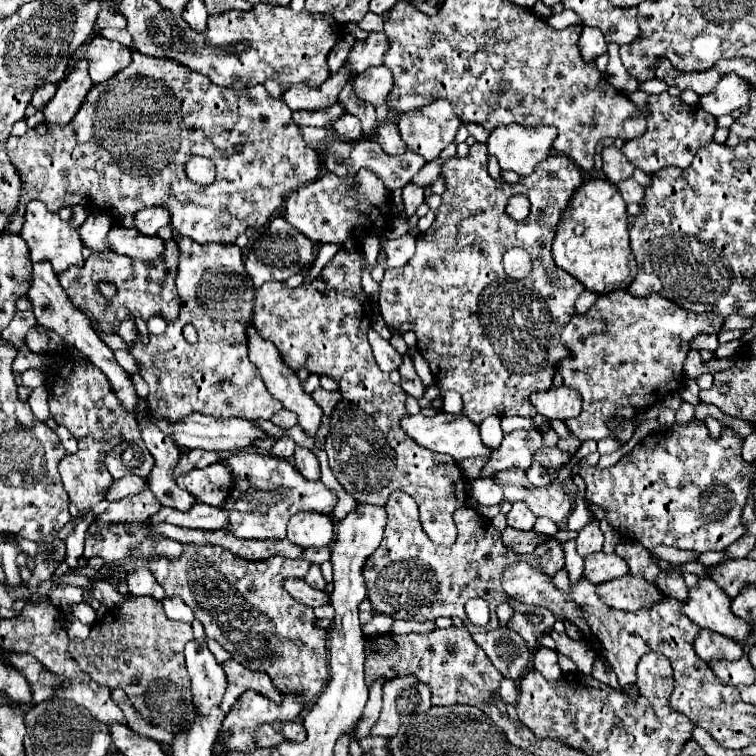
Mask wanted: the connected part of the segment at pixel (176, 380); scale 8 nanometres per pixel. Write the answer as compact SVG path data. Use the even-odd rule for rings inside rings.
M176 233L174 239L180 251L180 265L176 275L176 289L182 305L180 315L176 317L176 321L168 323L162 335L148 333L148 343L142 343L138 333L136 341L128 345L130 355L140 363L140 375L150 385L150 395L146 399L150 413L158 419L168 419L172 423L190 413L204 413L216 419L226 417L270 419L276 411L282 409L282 405L268 393L260 373L256 373L254 365L248 359L246 325L254 315L256 291L244 269L240 249L236 245L198 245L188 237L180 237L180 233ZM188 323L194 325L198 333L198 341L194 345L190 345L182 337L182 327Z

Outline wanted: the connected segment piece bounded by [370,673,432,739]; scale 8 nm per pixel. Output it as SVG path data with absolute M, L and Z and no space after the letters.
M408 673L404 677L394 677L384 685L384 705L370 733L386 739L394 737L406 717L432 707L430 697L428 685L424 685L416 675Z

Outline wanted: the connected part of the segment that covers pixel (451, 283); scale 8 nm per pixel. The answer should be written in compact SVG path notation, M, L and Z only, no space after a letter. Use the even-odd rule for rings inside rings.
M475 142L470 146L470 155L466 159L460 159L460 157L452 157L448 159L444 165L442 165L442 175L446 177L446 185L448 189L444 191L442 195L442 205L438 209L438 215L432 223L432 227L424 233L418 235L416 239L416 253L412 255L412 259L404 265L404 267L398 267L398 269L386 269L384 273L384 279L380 281L380 313L384 317L384 321L388 325L392 325L394 329L398 331L414 331L418 341L416 341L416 349L418 353L426 359L426 363L430 365L430 369L434 371L434 379L436 379L436 385L440 387L440 391L458 391L462 395L462 401L464 401L464 409L462 413L476 425L480 425L488 415L498 415L498 417L506 417L506 415L520 415L520 417L532 417L536 415L536 409L534 405L530 403L530 395L534 391L544 391L544 389L550 389L552 387L552 379L554 379L554 369L556 365L568 357L568 349L564 347L564 343L560 341L560 329L564 329L564 325L572 319L574 315L574 303L578 299L578 295L584 291L582 285L578 285L574 281L574 277L568 277L568 273L564 273L560 267L556 267L556 263L552 261L552 241L554 241L554 235L556 235L556 227L560 223L560 217L562 217L562 211L568 207L568 201L572 199L572 193L584 183L582 179L582 171L574 165L574 161L566 155L550 155L548 159L544 159L542 163L536 165L534 173L528 175L528 177L520 177L516 185L510 185L506 181L498 183L490 177L488 173L488 150L484 143ZM512 195L526 195L530 199L530 215L526 217L526 221L522 223L514 223L514 219L510 219L506 215L506 201L512 197ZM512 247L524 247L530 257L532 257L532 271L524 277L524 279L510 279L506 273L504 273L504 267L502 267L502 255L512 249Z

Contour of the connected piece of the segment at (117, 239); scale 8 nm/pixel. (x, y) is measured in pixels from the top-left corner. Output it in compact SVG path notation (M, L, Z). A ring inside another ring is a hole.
M120 225L110 229L108 243L118 255L140 261L150 261L164 255L164 241L160 237L144 237L138 229L124 229Z

